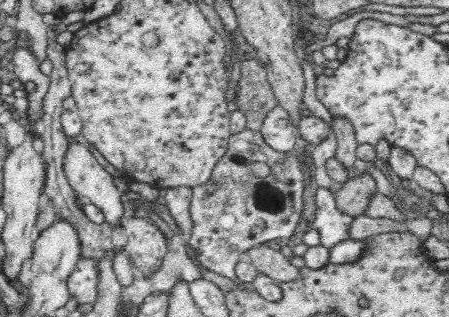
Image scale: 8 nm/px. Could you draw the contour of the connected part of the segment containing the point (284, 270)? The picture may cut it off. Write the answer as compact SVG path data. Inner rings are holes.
M261 244L252 249L248 249L250 263L261 272L278 283L290 283L290 281L300 281L302 270L292 265L290 257L284 256L278 250L274 250L265 244Z

